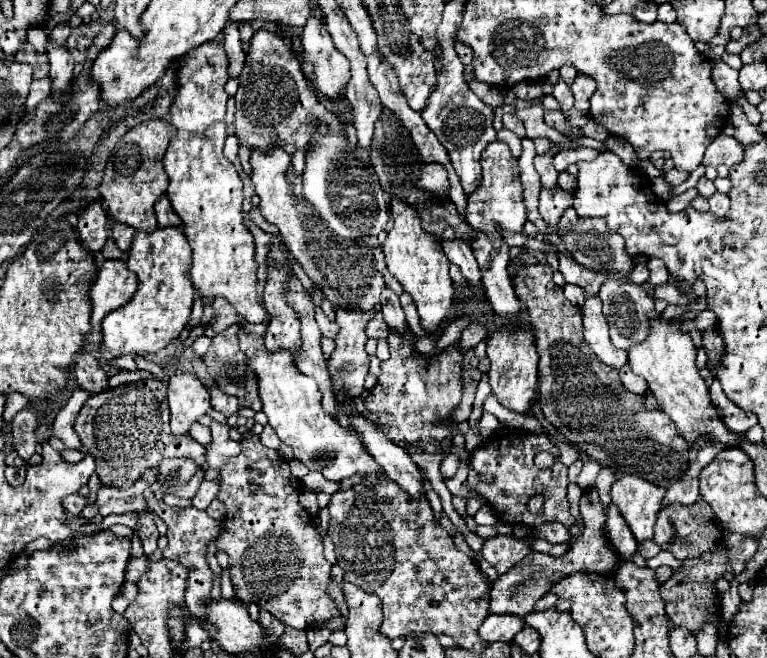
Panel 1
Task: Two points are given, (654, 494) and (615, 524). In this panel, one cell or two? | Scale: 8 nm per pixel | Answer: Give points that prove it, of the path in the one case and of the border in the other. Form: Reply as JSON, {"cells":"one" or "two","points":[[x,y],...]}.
{"cells":"two","points":[[612,503],[618,507],[634,538],[639,543]]}

